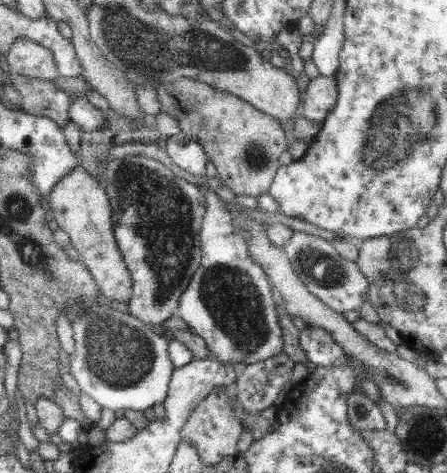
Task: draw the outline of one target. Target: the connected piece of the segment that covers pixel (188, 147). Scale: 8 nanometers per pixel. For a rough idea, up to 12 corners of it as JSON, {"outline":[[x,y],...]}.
{"outline":[[183,133],[165,149],[179,168],[206,174],[203,147]]}

